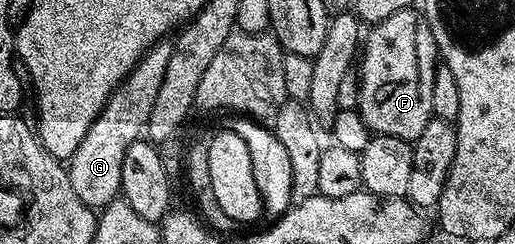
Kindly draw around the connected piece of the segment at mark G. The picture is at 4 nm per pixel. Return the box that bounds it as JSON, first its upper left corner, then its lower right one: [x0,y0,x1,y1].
[67,40,172,208]

